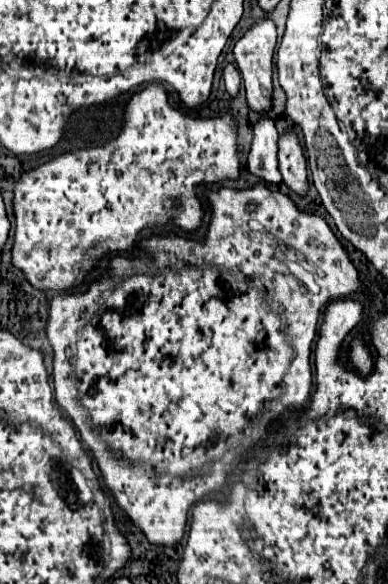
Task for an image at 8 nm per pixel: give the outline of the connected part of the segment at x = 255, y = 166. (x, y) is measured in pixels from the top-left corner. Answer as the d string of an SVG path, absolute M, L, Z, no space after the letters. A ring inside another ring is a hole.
M260 117L254 125L254 139L252 149L248 153L248 171L262 179L264 183L278 185L282 181L278 171L278 159L276 159L276 141L278 131L270 117Z

